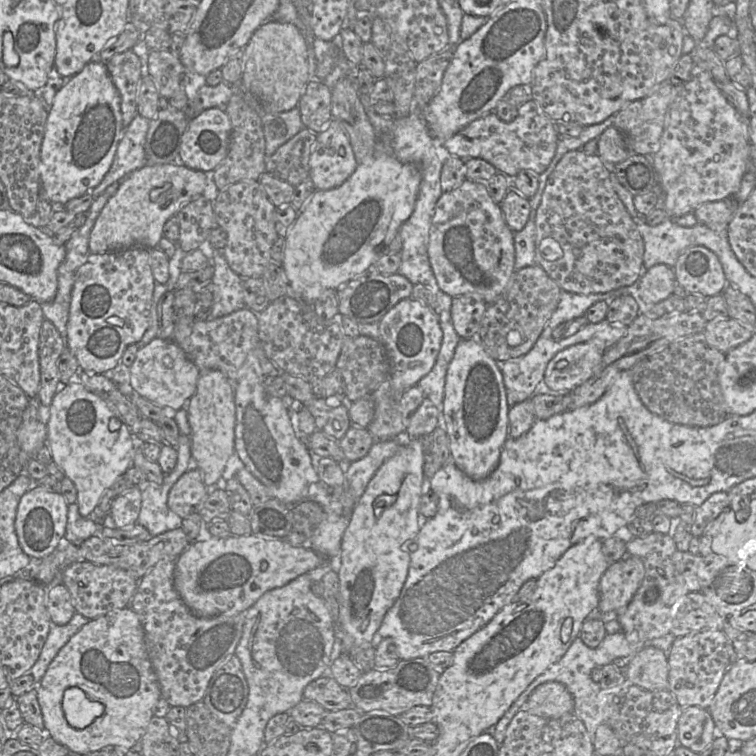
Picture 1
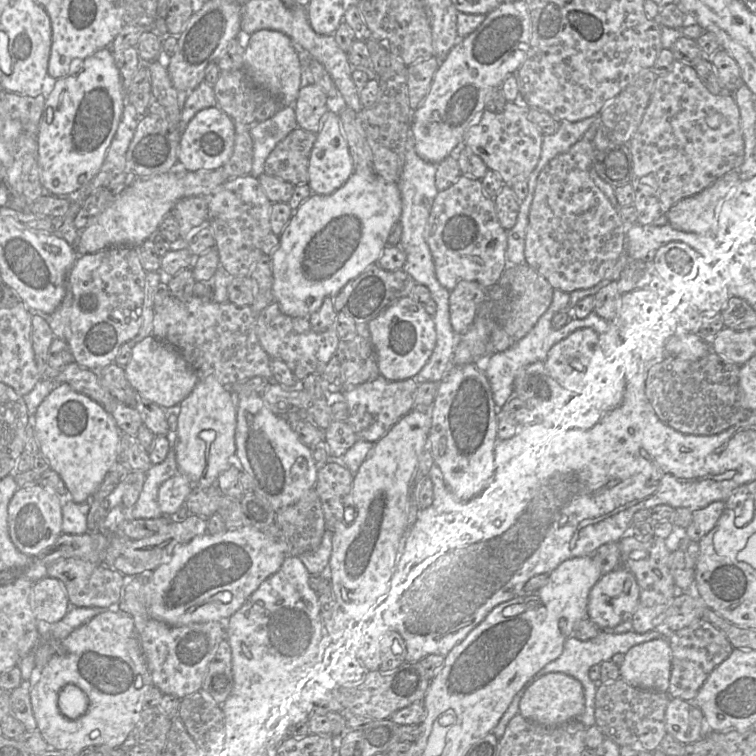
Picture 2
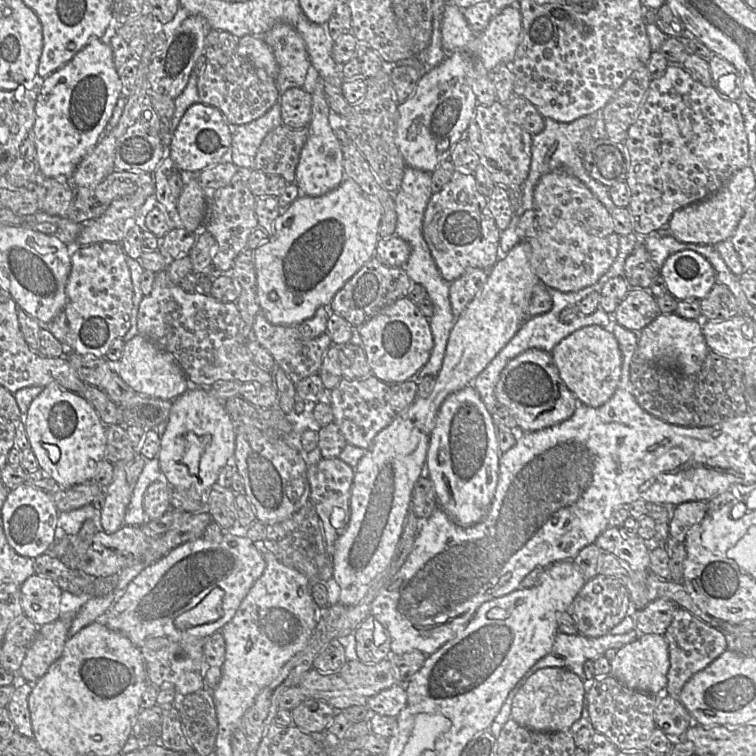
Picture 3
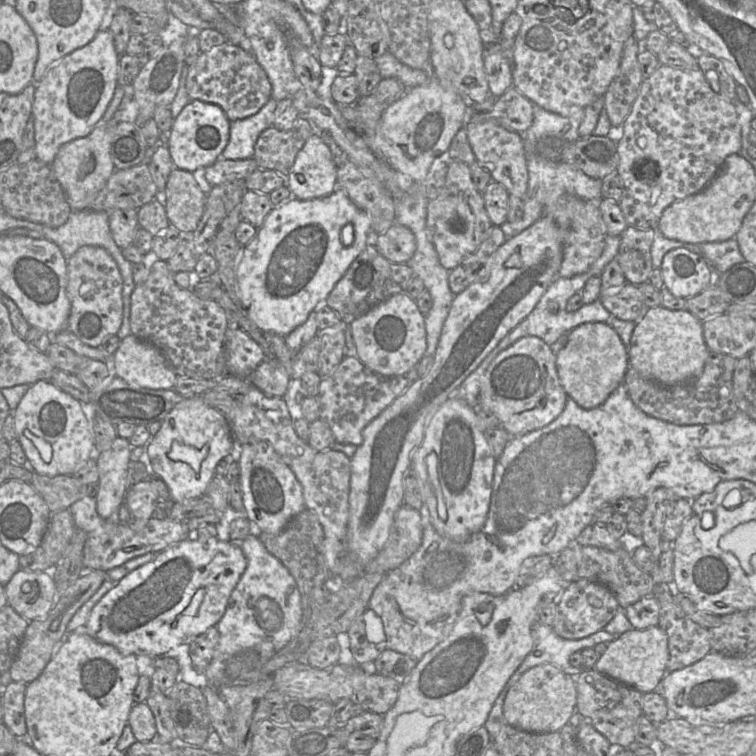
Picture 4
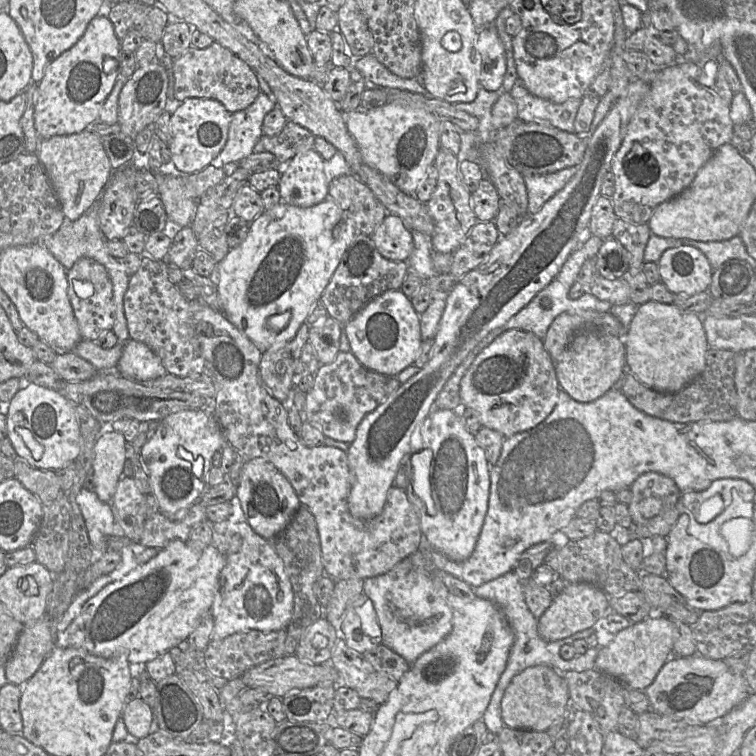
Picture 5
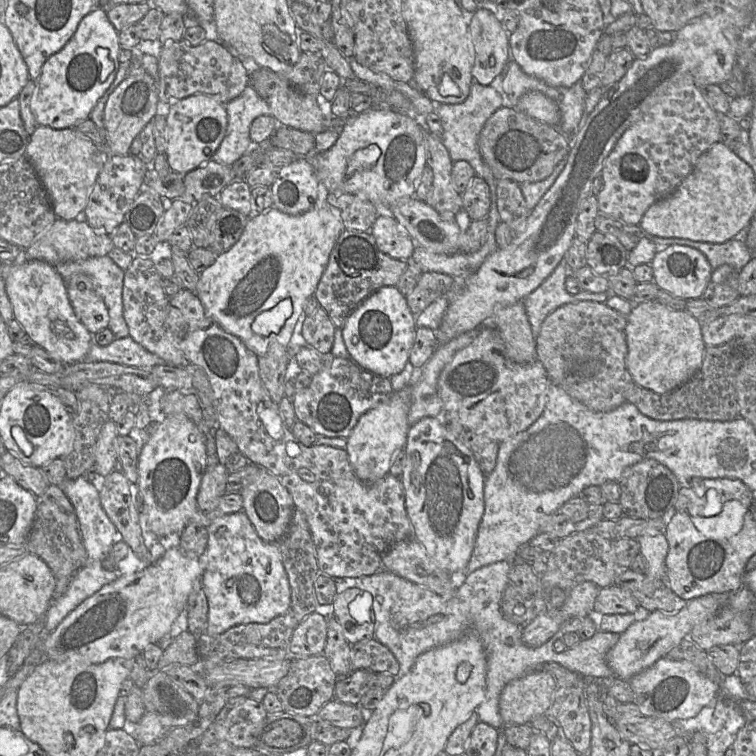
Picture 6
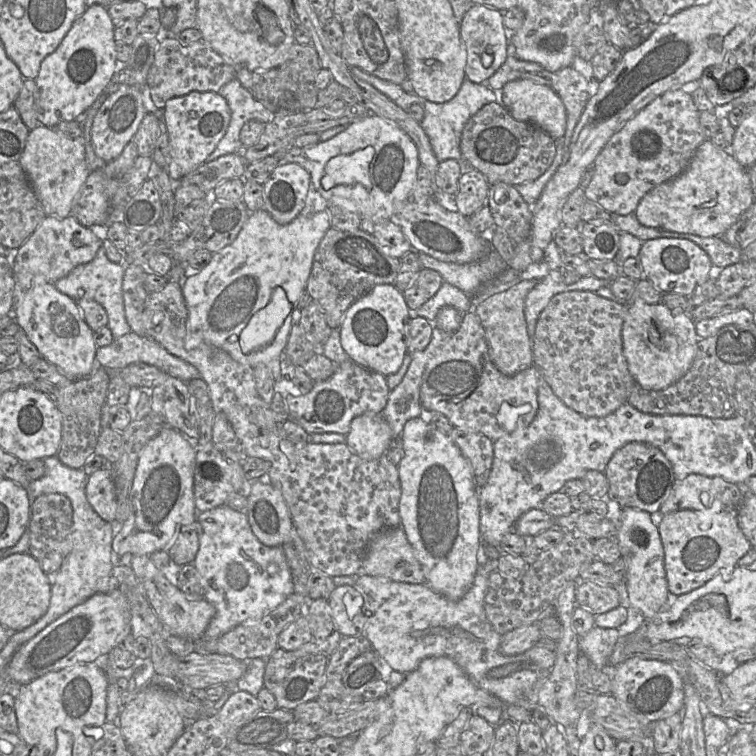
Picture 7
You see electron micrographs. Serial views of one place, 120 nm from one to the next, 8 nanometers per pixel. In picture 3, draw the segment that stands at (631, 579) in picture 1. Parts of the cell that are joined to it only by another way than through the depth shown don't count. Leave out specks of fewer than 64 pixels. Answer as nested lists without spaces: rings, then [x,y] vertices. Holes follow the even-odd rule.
[[[596,575],[587,580],[569,609],[576,623],[578,634],[586,637],[608,634],[630,611],[631,599],[627,588],[616,578],[605,575]]]

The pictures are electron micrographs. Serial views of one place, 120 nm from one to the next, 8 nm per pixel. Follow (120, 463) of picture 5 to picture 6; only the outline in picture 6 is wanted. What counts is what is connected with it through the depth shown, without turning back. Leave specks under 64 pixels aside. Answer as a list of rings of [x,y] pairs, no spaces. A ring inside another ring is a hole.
[[[108,419],[101,428],[95,448],[94,468],[102,477],[107,476],[112,471],[121,471],[113,447],[116,436],[115,422]]]

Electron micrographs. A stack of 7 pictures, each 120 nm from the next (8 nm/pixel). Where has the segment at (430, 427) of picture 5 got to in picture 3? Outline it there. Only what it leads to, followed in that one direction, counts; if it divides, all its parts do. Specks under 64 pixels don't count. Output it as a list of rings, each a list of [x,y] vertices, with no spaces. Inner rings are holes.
[[[469,384],[449,395],[439,409],[431,433],[426,474],[434,484],[438,506],[447,513],[453,522],[468,527],[484,518],[494,498],[501,455],[496,425],[474,386]]]

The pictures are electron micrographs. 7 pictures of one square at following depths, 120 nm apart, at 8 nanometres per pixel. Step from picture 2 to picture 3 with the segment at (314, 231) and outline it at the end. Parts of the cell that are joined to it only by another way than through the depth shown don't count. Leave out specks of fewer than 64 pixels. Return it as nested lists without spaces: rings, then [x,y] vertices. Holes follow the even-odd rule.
[[[350,178],[323,196],[300,195],[277,217],[268,241],[253,250],[260,312],[275,325],[299,325],[311,318],[319,307],[329,307],[335,294],[375,256],[381,216],[378,199],[365,194]]]

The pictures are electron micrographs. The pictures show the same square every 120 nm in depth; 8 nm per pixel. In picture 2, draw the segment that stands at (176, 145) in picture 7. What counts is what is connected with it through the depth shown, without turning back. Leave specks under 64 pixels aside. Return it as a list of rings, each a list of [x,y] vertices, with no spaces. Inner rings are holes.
[[[218,107],[200,110],[182,133],[178,160],[188,171],[214,170],[223,167],[230,159],[235,144],[235,123]]]

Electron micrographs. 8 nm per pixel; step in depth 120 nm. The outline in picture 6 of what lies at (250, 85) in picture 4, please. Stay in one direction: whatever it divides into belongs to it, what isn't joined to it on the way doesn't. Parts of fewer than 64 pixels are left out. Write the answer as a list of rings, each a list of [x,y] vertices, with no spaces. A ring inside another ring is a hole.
[[[183,39],[164,42],[158,72],[159,100],[169,104],[194,94],[206,94],[226,104],[237,98],[249,84],[249,72],[220,40],[207,40],[197,46]]]

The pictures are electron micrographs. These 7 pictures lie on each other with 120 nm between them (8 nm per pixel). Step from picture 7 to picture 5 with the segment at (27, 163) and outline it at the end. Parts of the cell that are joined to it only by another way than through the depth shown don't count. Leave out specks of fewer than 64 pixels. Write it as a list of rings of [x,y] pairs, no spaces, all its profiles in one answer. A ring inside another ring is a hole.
[[[91,130],[39,140],[36,155],[51,181],[66,221],[78,219],[100,197],[113,171],[99,136]]]

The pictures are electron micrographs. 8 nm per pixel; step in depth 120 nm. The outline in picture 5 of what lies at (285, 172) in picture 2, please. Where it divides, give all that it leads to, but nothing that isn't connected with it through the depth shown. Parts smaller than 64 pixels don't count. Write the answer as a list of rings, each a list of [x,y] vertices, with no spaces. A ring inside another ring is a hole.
[[[287,121],[276,136],[262,135],[260,143],[264,151],[274,154],[282,165],[287,164],[297,153],[314,148],[315,136],[306,128]]]

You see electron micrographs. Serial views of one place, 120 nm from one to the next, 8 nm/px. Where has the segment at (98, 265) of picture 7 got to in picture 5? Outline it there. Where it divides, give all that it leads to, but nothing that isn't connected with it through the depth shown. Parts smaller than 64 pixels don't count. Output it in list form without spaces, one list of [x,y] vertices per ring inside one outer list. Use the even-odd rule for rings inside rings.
[[[99,198],[76,220],[65,223],[54,233],[45,235],[40,242],[62,265],[69,270],[74,263],[83,257],[92,258],[102,264],[108,272],[113,287],[113,301],[115,305],[115,322],[113,332],[118,343],[124,343],[129,337],[127,321],[124,313],[124,294],[128,288],[129,277],[118,259],[110,255],[106,248],[108,240],[100,229],[98,222]]]

